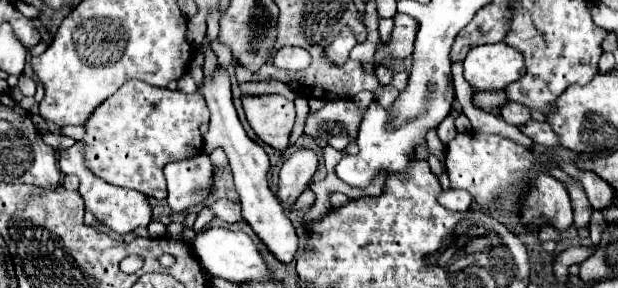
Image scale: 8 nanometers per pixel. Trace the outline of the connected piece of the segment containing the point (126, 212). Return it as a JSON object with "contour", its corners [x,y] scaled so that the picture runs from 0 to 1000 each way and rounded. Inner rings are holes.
{"contour":[[[125,493],[121,507],[95,528],[95,583],[99,583],[102,604],[121,604],[131,625],[128,674],[131,674],[131,688],[138,701],[138,729],[150,736],[150,750],[157,757],[157,771],[176,785],[183,806],[189,806],[189,813],[199,819],[199,813],[215,806],[225,785],[238,792],[238,778],[244,771],[244,715],[238,701],[238,681],[228,674],[228,667],[222,667],[222,660],[202,660],[202,653],[193,653],[193,646],[180,646],[170,625],[157,618],[141,583],[141,569],[134,556],[134,500],[131,493]]]}

